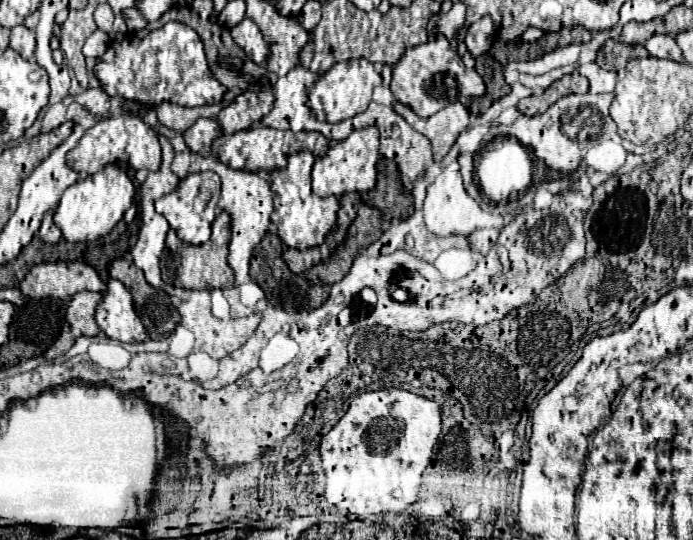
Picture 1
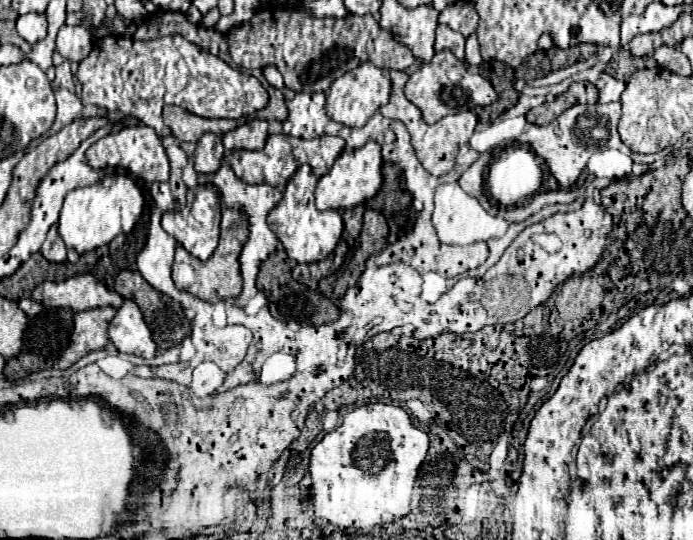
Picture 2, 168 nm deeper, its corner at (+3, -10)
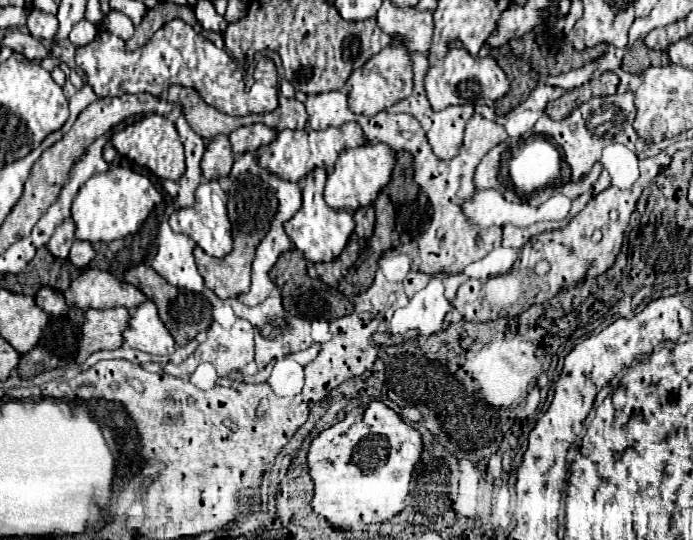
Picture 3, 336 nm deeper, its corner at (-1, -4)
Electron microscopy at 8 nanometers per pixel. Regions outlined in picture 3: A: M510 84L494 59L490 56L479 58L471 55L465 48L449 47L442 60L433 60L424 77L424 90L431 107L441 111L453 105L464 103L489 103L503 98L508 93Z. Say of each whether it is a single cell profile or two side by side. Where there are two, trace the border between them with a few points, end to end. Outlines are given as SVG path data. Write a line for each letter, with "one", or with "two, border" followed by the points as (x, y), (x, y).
A: one

